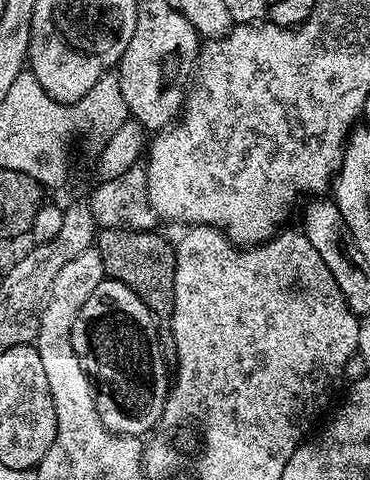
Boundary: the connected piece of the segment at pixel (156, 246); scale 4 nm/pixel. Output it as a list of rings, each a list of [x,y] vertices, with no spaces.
[[[98,229],[96,247],[104,259],[104,271],[112,281],[124,283],[148,307],[155,322],[169,322],[174,310],[175,246],[158,231],[148,229]]]

